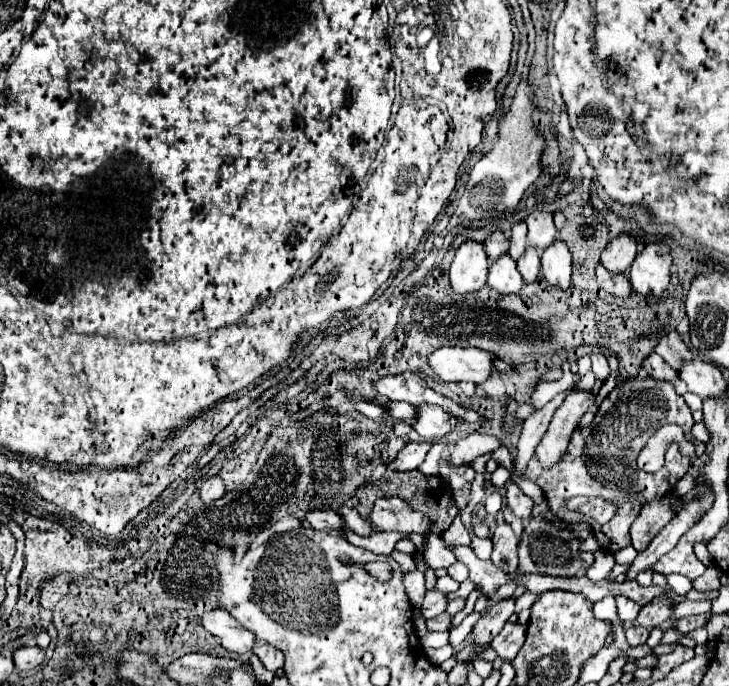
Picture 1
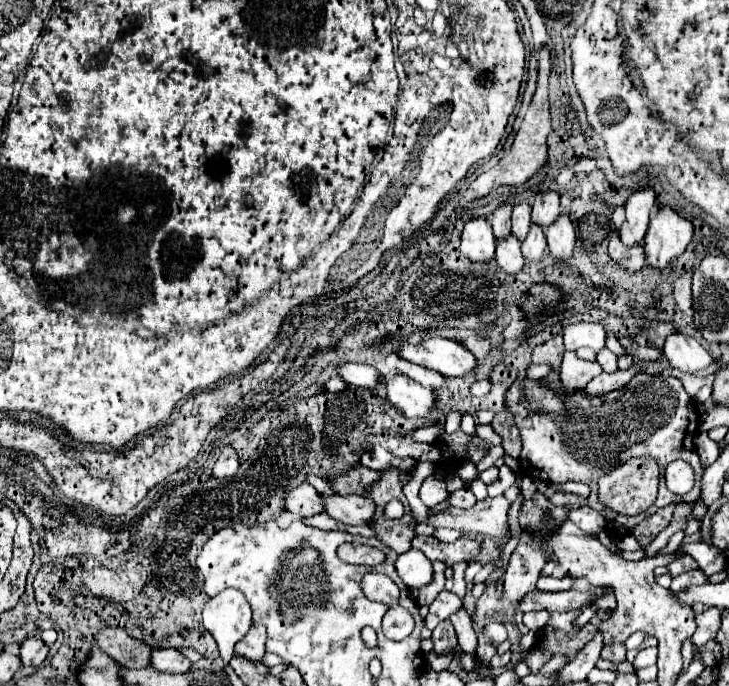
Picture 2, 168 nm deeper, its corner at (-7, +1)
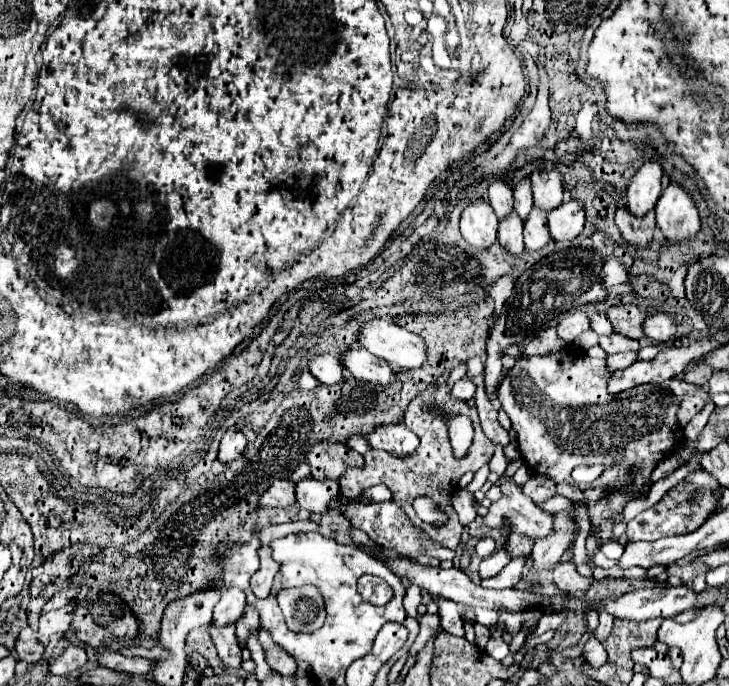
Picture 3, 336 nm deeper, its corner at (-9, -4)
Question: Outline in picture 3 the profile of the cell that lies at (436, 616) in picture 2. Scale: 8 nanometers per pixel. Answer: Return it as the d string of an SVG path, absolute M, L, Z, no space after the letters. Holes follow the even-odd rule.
M426 613L426 615L420 615L418 621L420 621L420 633L418 633L418 637L416 637L416 641L414 641L412 649L410 649L410 655L424 649L424 645L434 637L434 633L440 631L440 617L438 615Z

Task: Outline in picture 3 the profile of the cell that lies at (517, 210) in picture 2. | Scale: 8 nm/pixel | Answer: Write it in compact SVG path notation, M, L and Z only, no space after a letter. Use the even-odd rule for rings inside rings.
M530 179L520 181L514 187L514 209L522 221L528 219L532 211L532 191L530 191Z

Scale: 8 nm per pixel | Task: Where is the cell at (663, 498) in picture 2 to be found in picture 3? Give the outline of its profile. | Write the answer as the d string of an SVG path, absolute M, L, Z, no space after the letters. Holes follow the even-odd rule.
M568 345L562 351L546 357L516 359L516 365L508 371L496 393L502 409L512 421L512 429L516 431L520 457L532 475L548 475L548 479L554 483L570 483L570 473L574 467L600 463L606 469L594 483L590 483L590 487L606 489L604 499L608 499L610 495L618 493L614 485L624 483L624 477L620 477L624 469L640 465L642 475L646 473L650 477L656 465L668 457L680 441L684 441L684 431L676 417L680 399L676 399L676 395L666 385L640 385L624 393L610 395L606 391L608 377L610 373L604 369L602 359L590 359L576 345Z

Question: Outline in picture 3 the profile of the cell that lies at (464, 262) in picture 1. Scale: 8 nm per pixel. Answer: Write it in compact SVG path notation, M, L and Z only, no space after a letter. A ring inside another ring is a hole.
M476 201L462 211L460 231L468 245L476 249L490 249L496 243L498 219L486 201Z

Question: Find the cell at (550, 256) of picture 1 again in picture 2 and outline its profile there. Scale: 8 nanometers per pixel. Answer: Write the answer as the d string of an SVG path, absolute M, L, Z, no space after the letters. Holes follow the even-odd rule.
M562 212L558 216L556 224L550 224L550 228L544 228L544 234L548 240L550 254L554 258L568 260L572 256L574 246L576 246L576 230L574 230L574 224L568 214Z

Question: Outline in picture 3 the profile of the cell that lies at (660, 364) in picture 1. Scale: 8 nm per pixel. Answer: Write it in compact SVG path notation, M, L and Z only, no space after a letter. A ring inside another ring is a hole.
M612 333L610 337L600 337L600 347L602 347L608 355L624 353L624 351L634 351L634 353L640 351L640 343L638 343L638 341L628 339L628 337L624 337L624 335L616 335L616 333Z

